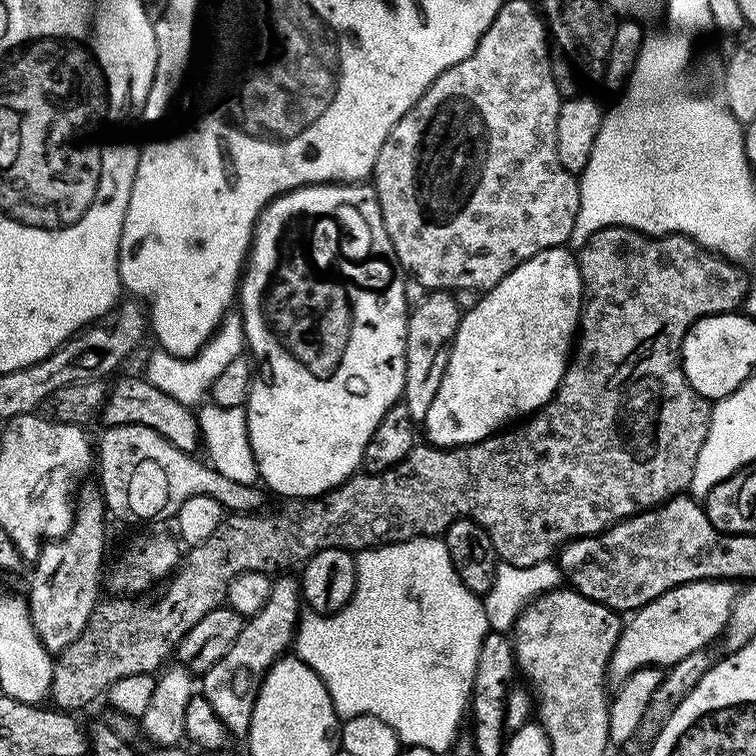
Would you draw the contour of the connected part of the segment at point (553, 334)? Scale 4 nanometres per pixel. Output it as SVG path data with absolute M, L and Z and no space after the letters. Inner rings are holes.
M567 247L547 248L538 254L534 254L534 258L530 258L526 262L522 262L516 268L510 270L510 274L506 274L502 278L502 282L498 282L493 288L487 289L477 299L473 308L467 309L460 317L460 325L456 331L456 337L452 340L452 347L448 354L448 365L446 366L446 374L442 378L442 386L438 386L438 394L434 394L434 402L430 402L430 410L426 410L426 418L422 421L422 432L426 435L427 443L435 444L438 448L458 448L469 444L476 444L480 440L486 439L490 435L488 428L488 392L492 395L492 412L496 415L496 420L500 426L507 425L511 416L520 416L516 418L524 418L529 414L536 412L539 408L543 408L545 404L551 400L552 395L558 390L558 386L564 377L564 371L568 369L570 353L574 348L574 337L577 335L580 327L580 310L584 298L584 283L580 277L580 266L575 255L568 253ZM456 372L460 375L461 384L456 388Z

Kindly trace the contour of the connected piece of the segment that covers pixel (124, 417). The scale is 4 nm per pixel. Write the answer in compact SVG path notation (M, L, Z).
M143 375L124 376L116 385L107 389L104 406L98 413L99 419L109 428L137 424L146 426L166 438L178 450L195 453L201 447L202 439L197 413L189 405L170 398L158 386L154 386Z

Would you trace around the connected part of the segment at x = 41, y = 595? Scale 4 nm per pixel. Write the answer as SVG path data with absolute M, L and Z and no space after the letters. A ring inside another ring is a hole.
M81 487L74 496L74 515L70 530L60 540L49 540L40 549L40 557L34 561L36 568L32 572L32 585L26 593L29 614L32 615L33 626L36 627L38 638L45 646L45 650L51 654L58 654L70 646L86 630L86 622L101 599L100 584L102 588L102 576L100 571L104 568L104 516L106 517L106 505L99 487Z

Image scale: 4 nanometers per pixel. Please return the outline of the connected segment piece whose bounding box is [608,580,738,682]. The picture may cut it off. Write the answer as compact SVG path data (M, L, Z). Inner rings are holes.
M695 580L666 590L666 594L636 609L620 629L620 637L608 663L608 680L625 680L634 674L634 670L643 668L667 669L690 654L703 653L704 647L728 627L737 591L737 585L731 580Z

